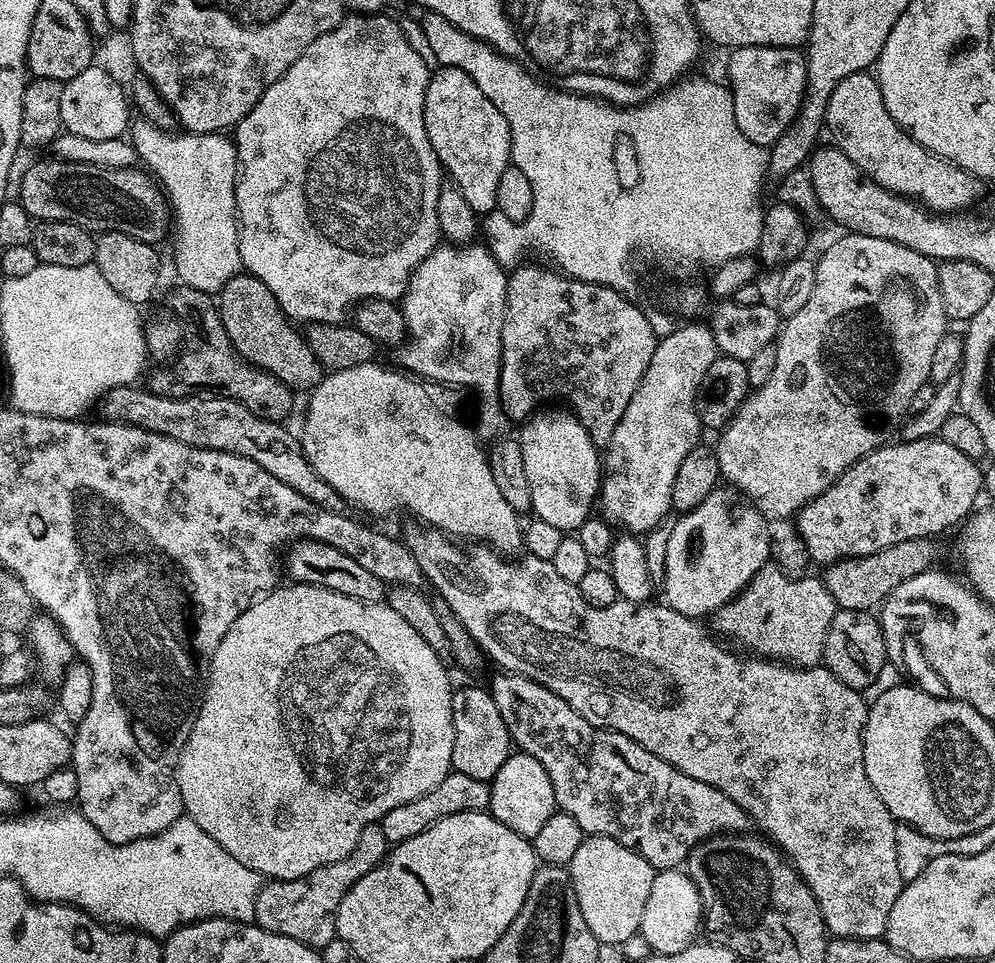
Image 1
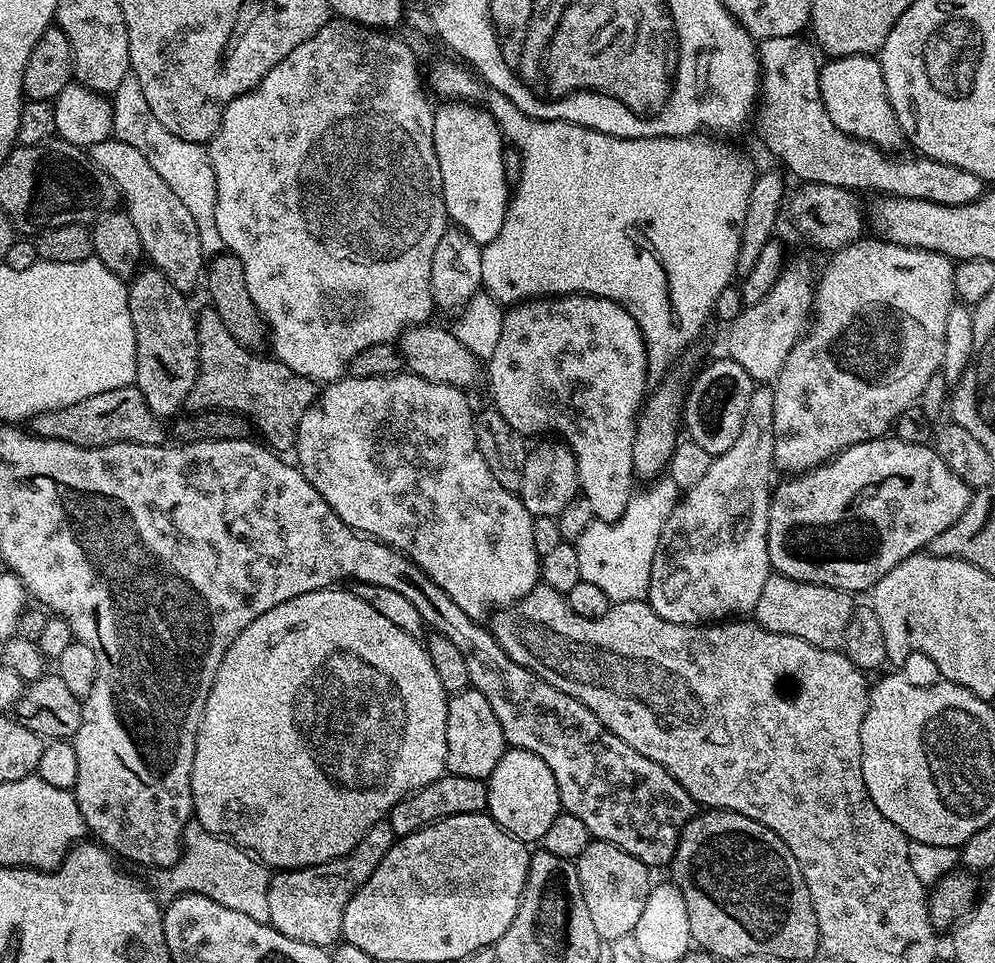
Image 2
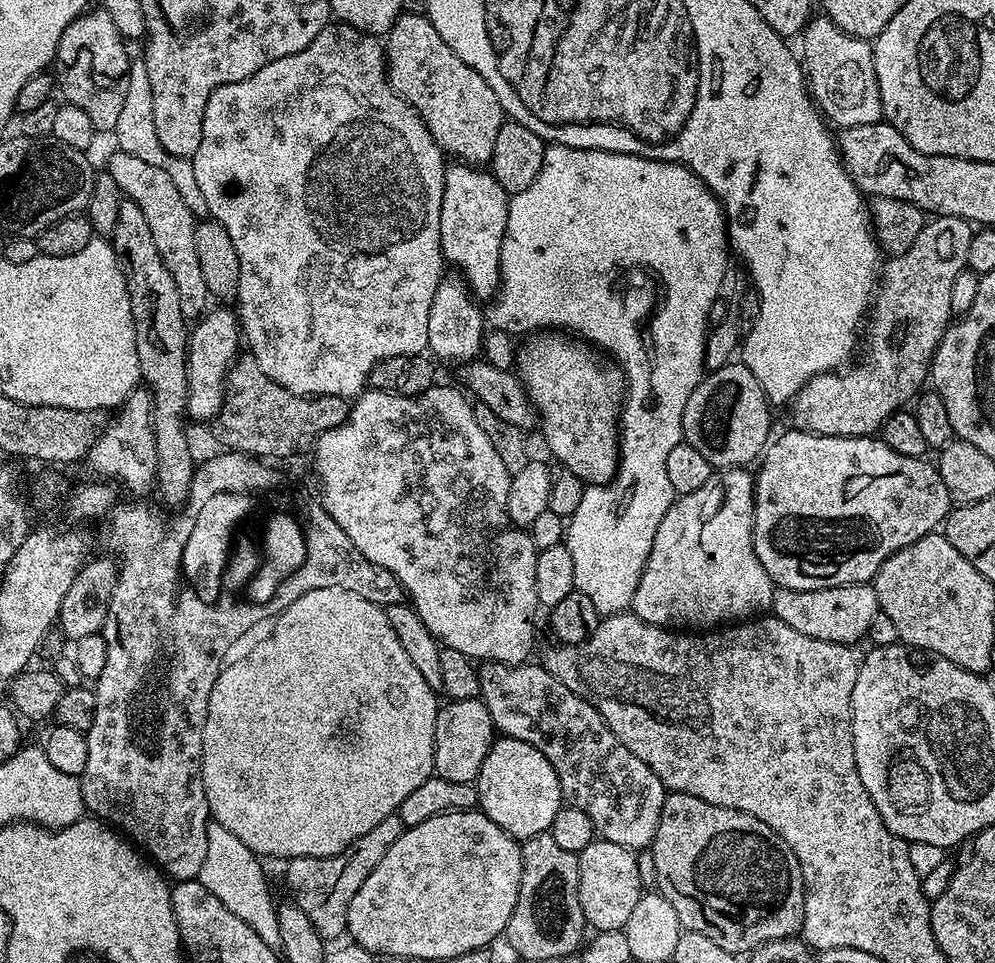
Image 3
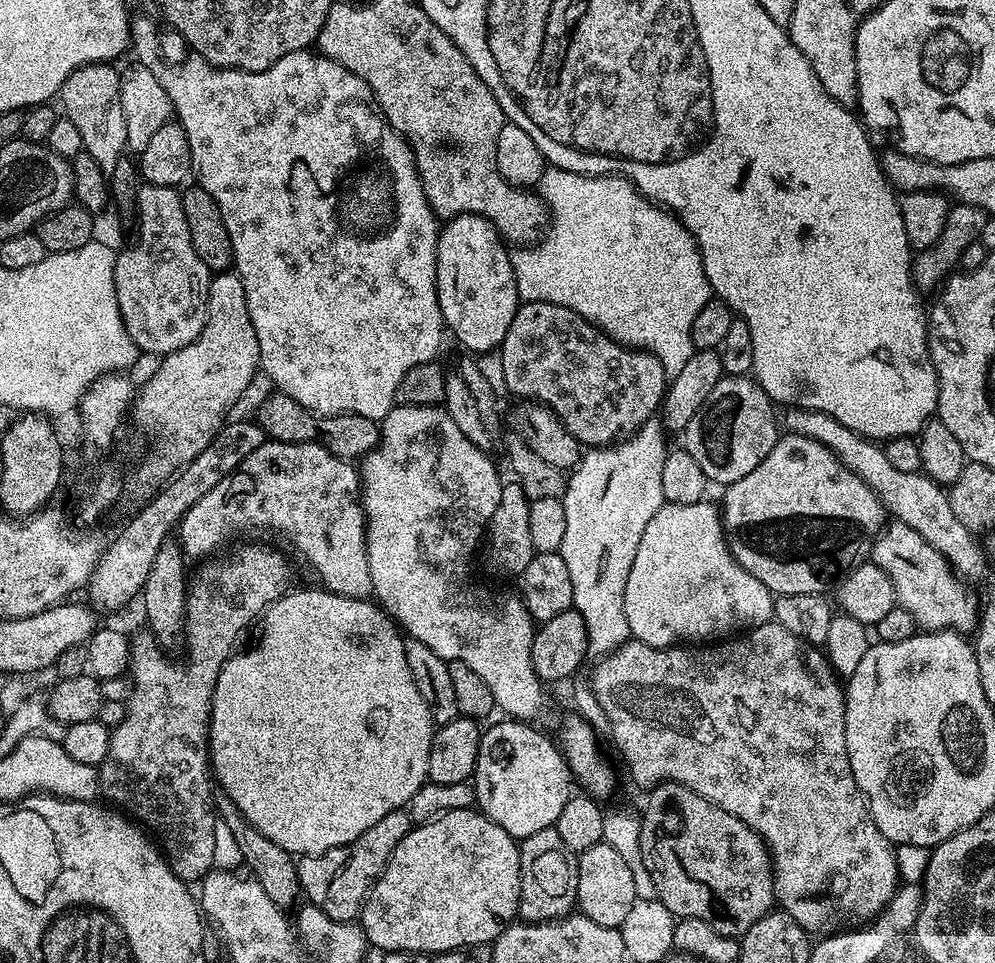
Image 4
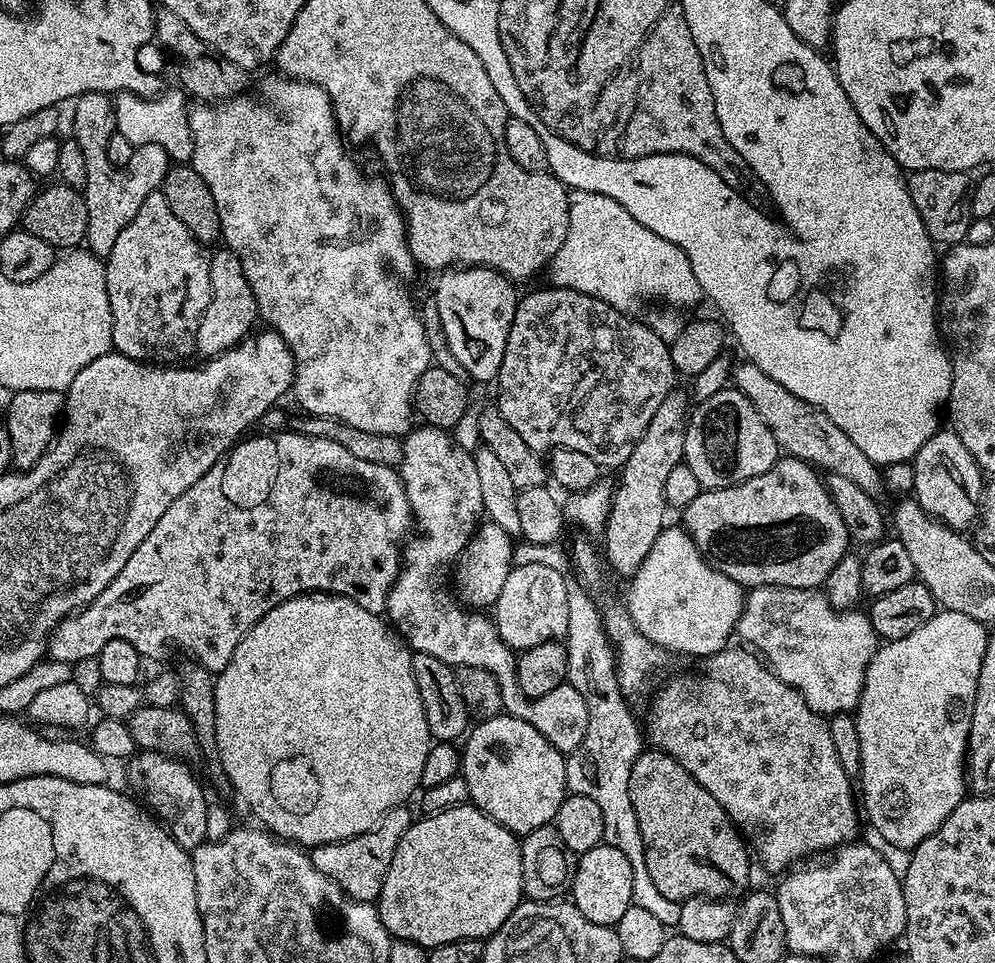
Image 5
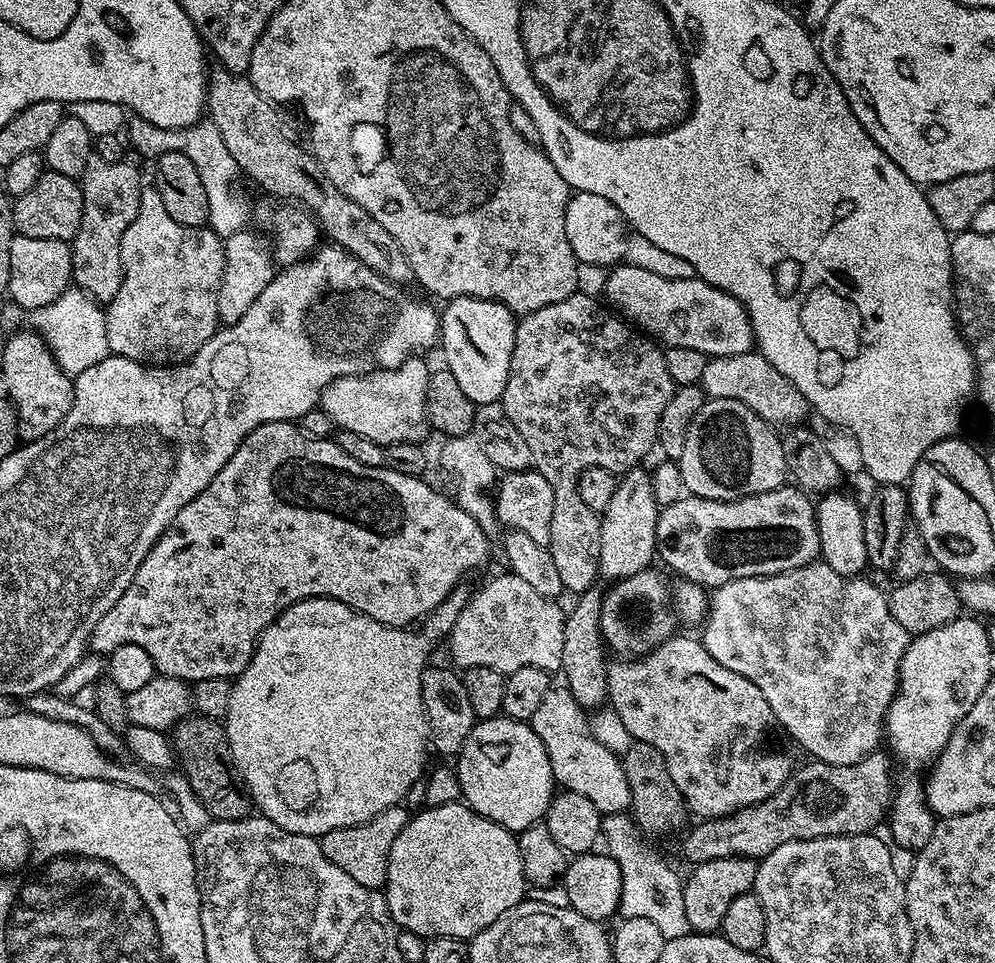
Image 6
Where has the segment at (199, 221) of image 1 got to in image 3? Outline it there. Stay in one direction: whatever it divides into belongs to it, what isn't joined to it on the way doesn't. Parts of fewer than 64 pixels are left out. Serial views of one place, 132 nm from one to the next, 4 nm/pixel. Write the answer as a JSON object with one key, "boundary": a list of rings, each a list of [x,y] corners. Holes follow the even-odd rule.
{"boundary":[[[136,58],[128,66],[128,85],[126,86],[126,99],[122,105],[122,115],[118,118],[118,126],[114,129],[114,137],[118,143],[119,151],[134,154],[134,158],[143,158],[154,166],[166,170],[178,190],[182,194],[182,202],[190,206],[192,215],[197,218],[208,216],[206,198],[198,181],[194,178],[194,166],[191,159],[180,154],[173,154],[162,150],[162,142],[158,142],[158,134],[154,134],[154,114],[152,113],[152,99],[150,98],[150,82],[146,78],[146,66],[143,59]]]}

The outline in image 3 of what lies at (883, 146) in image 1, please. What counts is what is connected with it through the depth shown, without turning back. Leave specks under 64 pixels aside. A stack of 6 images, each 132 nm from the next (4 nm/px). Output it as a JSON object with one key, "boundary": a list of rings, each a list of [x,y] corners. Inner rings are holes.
{"boundary":[[[823,14],[813,15],[809,19],[804,26],[802,39],[802,67],[809,93],[817,109],[833,125],[840,124],[841,129],[881,123],[884,111],[878,90],[878,74],[874,70],[872,44],[846,34]]]}

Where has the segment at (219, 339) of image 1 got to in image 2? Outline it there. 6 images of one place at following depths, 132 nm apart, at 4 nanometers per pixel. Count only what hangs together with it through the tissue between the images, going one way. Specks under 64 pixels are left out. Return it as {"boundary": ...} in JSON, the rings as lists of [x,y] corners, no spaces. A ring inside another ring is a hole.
{"boundary":[[[211,310],[199,313],[196,321],[198,346],[198,374],[194,386],[188,395],[187,407],[193,413],[209,410],[235,412],[249,421],[261,432],[263,443],[277,453],[284,454],[296,443],[298,422],[302,422],[302,414],[313,404],[318,395],[317,381],[306,378],[302,374],[294,374],[290,366],[281,360],[265,354],[260,357],[251,348],[244,348],[226,330],[222,318]]]}

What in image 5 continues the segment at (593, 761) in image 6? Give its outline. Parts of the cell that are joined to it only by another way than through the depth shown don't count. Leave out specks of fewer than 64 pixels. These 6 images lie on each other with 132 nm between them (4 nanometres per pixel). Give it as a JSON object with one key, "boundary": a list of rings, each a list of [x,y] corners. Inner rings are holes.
{"boundary":[[[431,426],[413,427],[408,435],[403,437],[403,442],[404,453],[402,462],[398,465],[398,471],[400,481],[404,483],[406,498],[410,502],[410,510],[418,532],[420,528],[420,537],[417,540],[409,539],[402,549],[400,573],[388,595],[387,619],[403,636],[404,643],[413,652],[442,658],[442,662],[453,666],[482,666],[482,670],[490,670],[490,674],[498,678],[498,686],[502,686],[504,712],[509,716],[517,716],[530,722],[530,726],[534,726],[534,730],[538,730],[538,734],[542,734],[542,738],[546,738],[550,746],[554,746],[559,752],[565,754],[572,752],[580,745],[582,738],[586,738],[588,721],[586,698],[582,698],[582,694],[578,694],[578,690],[574,690],[574,686],[567,682],[558,686],[558,690],[550,690],[550,694],[542,698],[532,700],[526,694],[522,694],[516,677],[517,653],[509,648],[508,643],[498,634],[495,619],[483,611],[469,610],[461,604],[450,583],[454,565],[460,559],[460,551],[468,545],[468,541],[476,533],[477,521],[485,515],[481,483],[478,482],[473,453],[462,445],[456,444],[451,431]]]}

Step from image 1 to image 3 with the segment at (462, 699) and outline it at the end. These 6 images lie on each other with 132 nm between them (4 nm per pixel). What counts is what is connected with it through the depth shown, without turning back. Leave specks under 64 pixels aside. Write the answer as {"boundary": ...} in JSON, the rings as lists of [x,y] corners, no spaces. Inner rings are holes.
{"boundary":[[[448,700],[439,705],[434,722],[434,772],[446,782],[473,783],[486,762],[486,754],[498,729],[486,710],[484,701]]]}

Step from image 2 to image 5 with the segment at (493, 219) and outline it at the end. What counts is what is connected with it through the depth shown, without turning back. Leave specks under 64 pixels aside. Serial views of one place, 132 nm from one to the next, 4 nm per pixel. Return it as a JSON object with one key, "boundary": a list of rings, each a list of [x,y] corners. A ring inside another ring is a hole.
{"boundary":[[[457,266],[439,273],[436,284],[434,303],[438,310],[438,318],[442,318],[442,330],[446,330],[446,342],[450,346],[450,354],[458,358],[465,373],[476,380],[495,381],[500,373],[502,358],[506,354],[506,338],[510,334],[510,326],[514,322],[514,310],[518,299],[517,285],[501,272],[492,268],[466,268]]]}

